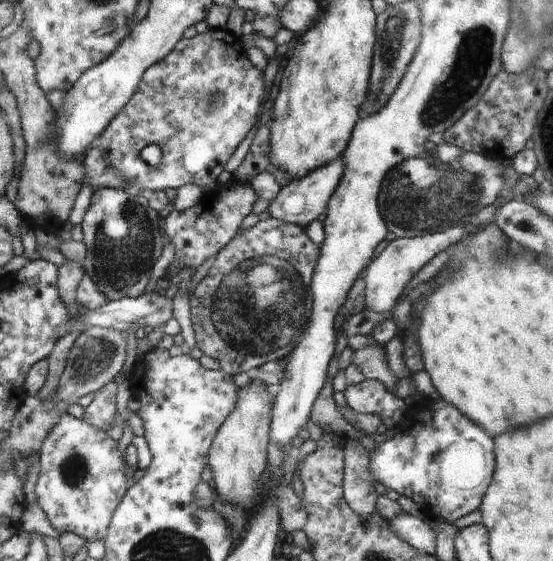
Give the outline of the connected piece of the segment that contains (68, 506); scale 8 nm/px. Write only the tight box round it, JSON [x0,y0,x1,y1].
[35,412,131,542]

